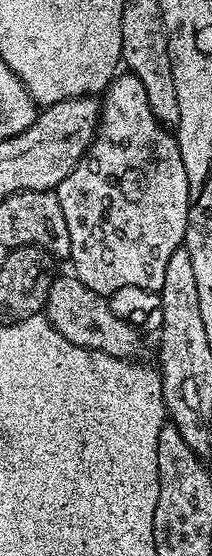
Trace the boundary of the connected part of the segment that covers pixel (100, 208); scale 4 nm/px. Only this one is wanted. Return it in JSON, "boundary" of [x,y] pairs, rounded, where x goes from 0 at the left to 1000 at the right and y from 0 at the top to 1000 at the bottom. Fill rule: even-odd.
{"boundary":[[[608,129],[561,131],[519,146],[472,176],[472,203],[462,207],[462,230],[406,277],[358,302],[274,333],[264,344],[283,360],[283,374],[302,374],[302,403],[321,403],[321,424],[330,426],[325,477],[340,475],[340,491],[373,500],[434,525],[509,532],[547,525],[547,518],[698,518],[759,523],[774,511],[774,482],[807,464],[811,453],[877,433],[877,405],[887,403],[887,374],[896,372],[896,333],[887,331],[887,309],[868,302],[868,288],[849,281],[840,250],[788,228],[750,219],[717,201],[717,187],[698,187],[698,165],[679,165],[679,151],[632,133]]]}

